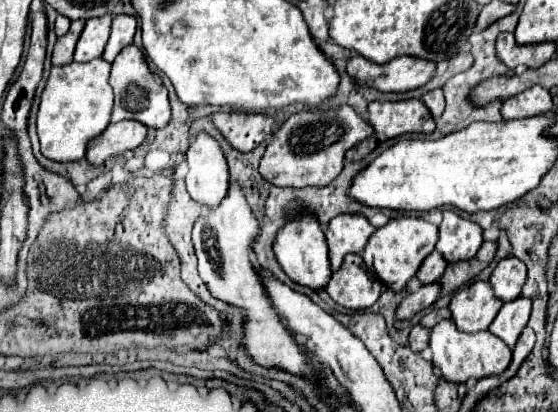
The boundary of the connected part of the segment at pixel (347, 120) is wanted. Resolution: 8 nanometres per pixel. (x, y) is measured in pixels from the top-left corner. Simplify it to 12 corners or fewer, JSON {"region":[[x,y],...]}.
{"region":[[351,106],[293,114],[259,172],[325,186],[373,134]]}

